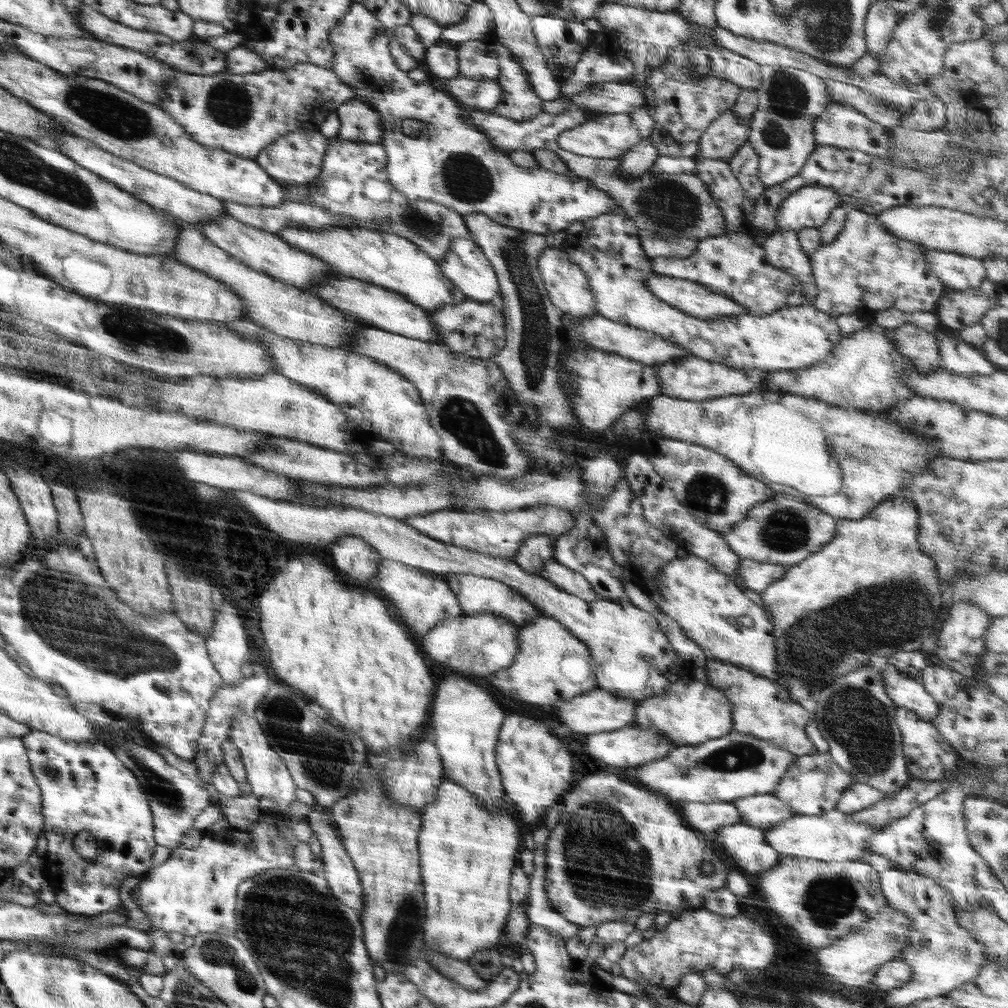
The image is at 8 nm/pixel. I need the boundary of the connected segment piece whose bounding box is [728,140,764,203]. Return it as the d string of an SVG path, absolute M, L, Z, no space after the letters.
M748 140L736 150L736 154L733 154L728 163L732 173L738 179L739 186L744 188L746 196L755 203L764 194L764 189L761 188L757 180L759 156L752 150Z

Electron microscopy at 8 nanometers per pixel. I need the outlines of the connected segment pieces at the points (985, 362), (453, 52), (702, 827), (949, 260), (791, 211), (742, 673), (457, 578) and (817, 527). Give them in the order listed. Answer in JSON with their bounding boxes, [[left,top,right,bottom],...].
[[938,327,999,377],[425,39,458,79],[682,802,740,838],[927,249,987,292],[776,186,842,230],[704,659,816,757],[445,573,546,627],[720,496,837,567]]

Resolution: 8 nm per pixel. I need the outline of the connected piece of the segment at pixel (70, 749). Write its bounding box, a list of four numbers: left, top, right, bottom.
[21,730,157,916]

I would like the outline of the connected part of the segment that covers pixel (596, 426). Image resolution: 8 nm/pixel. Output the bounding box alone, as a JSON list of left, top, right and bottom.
[559,348,661,431]

